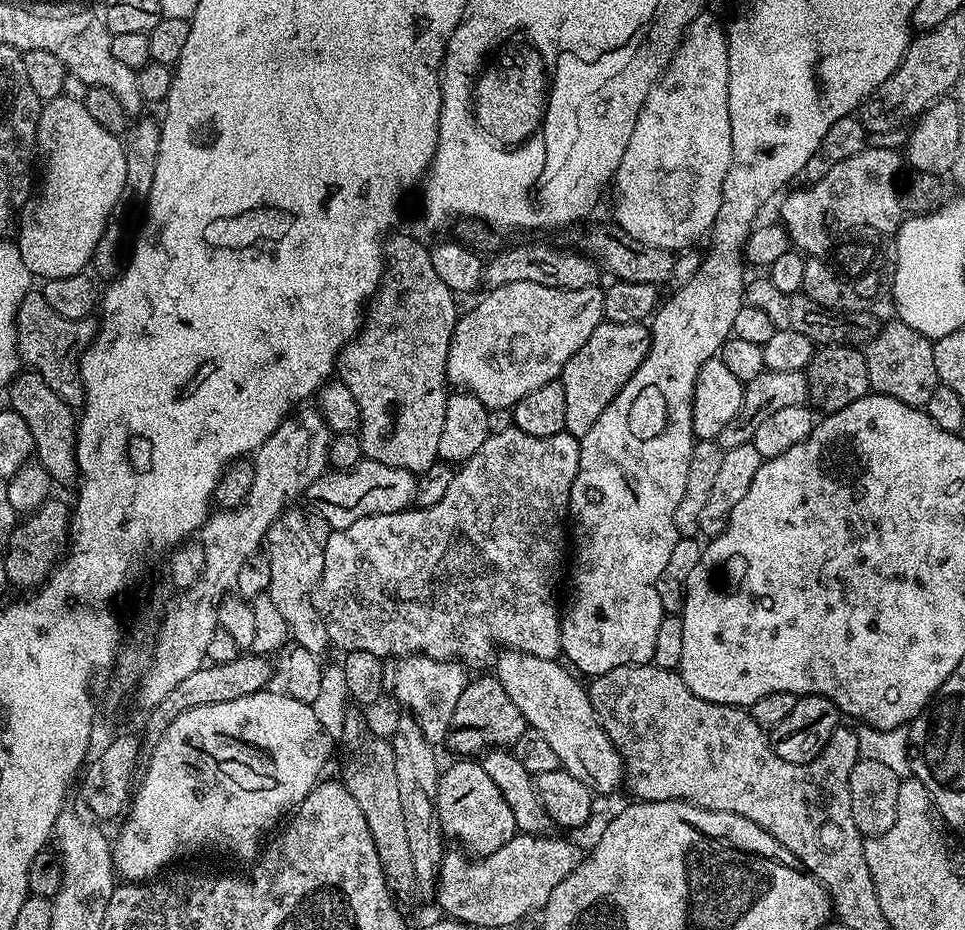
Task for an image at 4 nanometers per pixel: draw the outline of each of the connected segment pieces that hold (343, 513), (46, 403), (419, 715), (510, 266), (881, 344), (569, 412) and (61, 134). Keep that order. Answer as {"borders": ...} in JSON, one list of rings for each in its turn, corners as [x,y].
{"borders":[[[[367,458],[355,464],[349,472],[325,471],[308,487],[306,493],[306,500],[312,503],[313,510],[332,530],[350,526],[358,522],[358,518],[405,511],[415,498],[416,476],[413,473]]],[[[21,370],[6,389],[11,411],[22,414],[26,426],[30,426],[30,434],[36,439],[35,459],[52,475],[53,481],[75,481],[78,476],[76,466],[76,430],[77,417],[73,405],[68,404],[42,378],[42,374],[31,370]]],[[[405,656],[396,668],[396,700],[405,704],[407,711],[422,726],[422,734],[434,746],[447,741],[454,718],[454,706],[462,698],[462,690],[470,676],[465,665],[454,660],[435,660],[429,656]]],[[[516,244],[513,248],[506,248],[497,251],[493,255],[497,256],[484,265],[483,283],[488,284],[489,289],[506,286],[510,282],[538,282],[551,288],[582,290],[593,287],[597,283],[596,279],[602,276],[596,261],[579,250],[567,252],[566,249],[555,248],[552,244]]],[[[899,322],[885,328],[883,325],[863,349],[869,389],[881,396],[898,398],[898,402],[906,402],[915,408],[927,405],[930,394],[934,394],[940,384],[934,370],[932,346],[933,341],[918,334],[918,330],[910,330],[910,326]]],[[[604,320],[594,334],[566,362],[558,379],[562,390],[566,390],[566,422],[564,431],[571,436],[581,437],[598,422],[598,414],[610,406],[610,402],[622,390],[622,386],[638,370],[648,353],[650,332],[644,324],[610,322]]],[[[71,94],[49,100],[41,107],[36,146],[39,159],[44,159],[44,177],[41,180],[39,177],[38,191],[24,205],[18,217],[20,237],[15,237],[14,243],[32,277],[46,281],[79,276],[91,265],[98,238],[102,238],[105,228],[109,227],[111,220],[108,219],[116,203],[121,203],[126,186],[124,146],[121,137],[102,130],[102,126],[90,118],[83,99],[76,97],[75,100]]]]}

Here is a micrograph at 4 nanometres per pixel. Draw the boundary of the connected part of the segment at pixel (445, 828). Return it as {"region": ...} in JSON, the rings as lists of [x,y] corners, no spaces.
{"region":[[[460,758],[457,761],[457,764],[440,772],[436,787],[436,813],[440,819],[440,831],[445,837],[453,836],[458,843],[465,844],[460,846],[473,857],[489,856],[518,835],[514,814],[506,798],[502,798],[502,790],[494,786],[490,774],[482,770],[479,762],[472,758]]]}

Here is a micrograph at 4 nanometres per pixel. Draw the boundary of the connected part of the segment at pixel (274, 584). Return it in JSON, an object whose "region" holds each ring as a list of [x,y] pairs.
{"region":[[[296,506],[289,507],[273,522],[266,537],[266,555],[270,562],[267,599],[272,600],[282,618],[286,618],[291,639],[312,656],[323,657],[323,652],[330,648],[328,626],[321,609],[312,605],[312,599],[317,599],[322,582],[324,545],[319,539],[316,541],[307,518]]]}

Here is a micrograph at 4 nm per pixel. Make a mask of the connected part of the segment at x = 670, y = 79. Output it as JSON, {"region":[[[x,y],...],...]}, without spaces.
{"region":[[[705,10],[690,22],[668,68],[649,90],[615,175],[615,223],[626,230],[630,238],[638,238],[638,242],[650,242],[650,246],[683,250],[695,245],[696,239],[711,229],[718,214],[718,206],[724,200],[722,186],[732,161],[728,105],[730,58],[725,25],[722,20],[720,24],[719,18],[710,13]]]}

